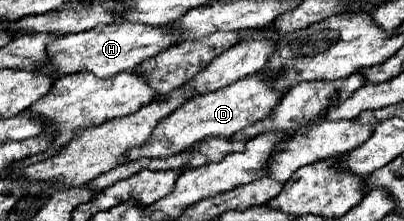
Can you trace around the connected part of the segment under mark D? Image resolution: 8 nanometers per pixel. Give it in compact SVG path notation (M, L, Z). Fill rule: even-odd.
M267 71L267 75L255 73L253 77L249 75L247 79L241 79L239 83L231 83L229 87L223 87L215 93L191 97L187 103L177 107L171 115L161 119L155 131L151 133L149 141L141 147L133 147L127 153L127 161L141 159L141 157L165 159L169 155L189 151L193 145L207 141L211 137L233 137L243 127L253 125L255 121L267 117L271 113L271 107L275 107L275 103L283 97L281 93L273 91L271 83L273 83L271 71Z

